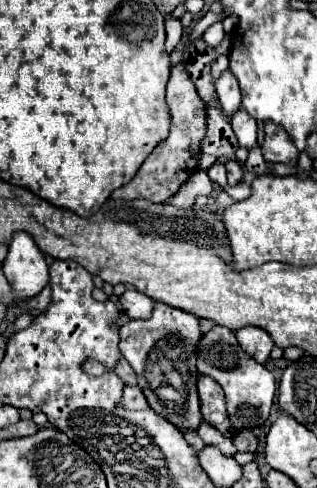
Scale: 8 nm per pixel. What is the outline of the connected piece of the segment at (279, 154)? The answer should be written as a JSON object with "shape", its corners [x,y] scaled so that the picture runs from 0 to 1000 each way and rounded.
{"shape":[[[836,250],[830,324],[842,332],[886,332],[912,340],[931,340],[943,324],[943,307],[918,291],[918,283],[899,275],[886,258],[868,258],[861,250]]]}

